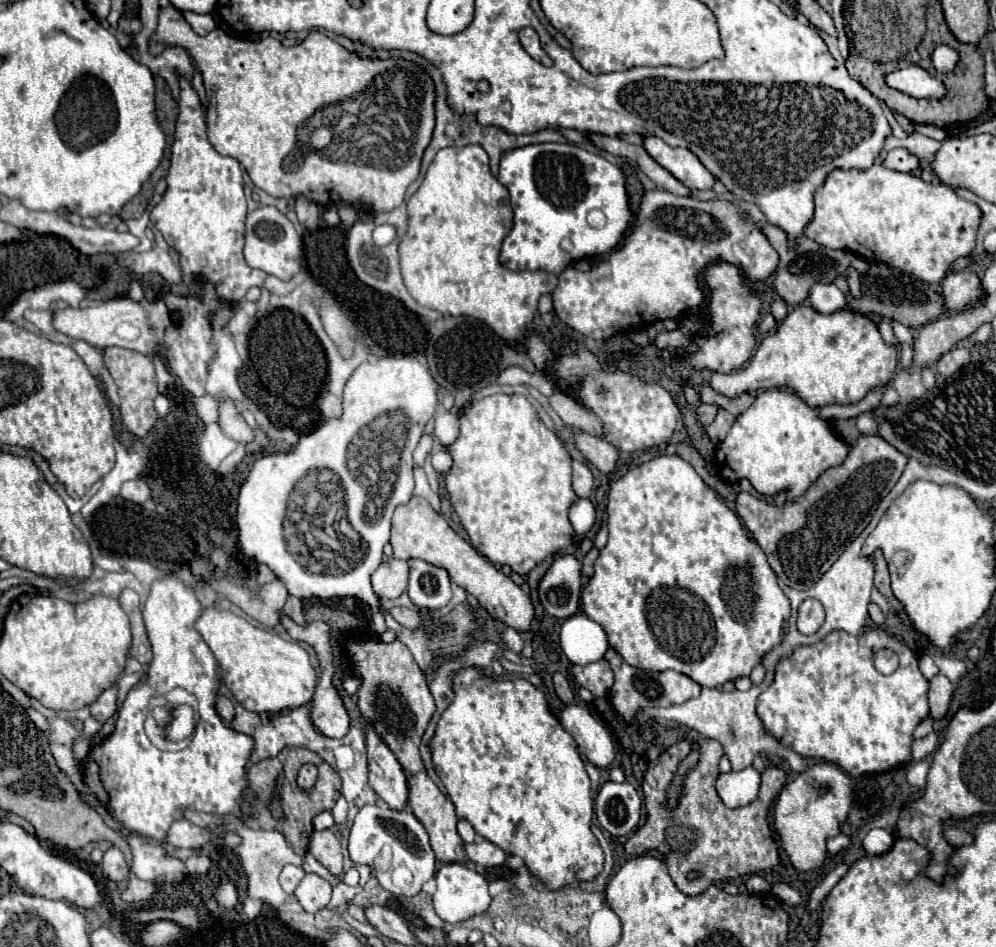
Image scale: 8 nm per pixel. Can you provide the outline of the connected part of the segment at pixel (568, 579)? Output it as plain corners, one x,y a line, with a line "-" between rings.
560,555
540,581
540,603
546,613
568,619
578,613
582,573
574,555

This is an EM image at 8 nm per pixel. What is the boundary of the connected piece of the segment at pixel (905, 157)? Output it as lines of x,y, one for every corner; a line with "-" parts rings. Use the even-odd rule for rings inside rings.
892,149
886,153
882,165
886,169
892,169
892,171
902,171
902,173
910,173
918,167
918,161
912,153
908,153
906,149

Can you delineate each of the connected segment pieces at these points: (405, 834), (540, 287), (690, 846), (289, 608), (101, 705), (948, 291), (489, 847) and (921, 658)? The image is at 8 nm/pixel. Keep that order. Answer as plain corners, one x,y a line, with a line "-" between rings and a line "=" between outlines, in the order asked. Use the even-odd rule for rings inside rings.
384,805
362,807
350,831
348,851
354,863
368,865
380,885
394,895
418,895
422,885
436,875
436,857
428,843
426,829
410,809
392,811
=
464,145
464,147
444,147
436,153
434,161
430,163
428,171
426,171
426,177
420,185
420,189
410,197
408,201
408,231
406,231
406,237
402,239
400,243
400,267
402,267
402,277
404,277
404,283
410,291
410,295
424,307
430,307
430,309
436,309
440,313
448,313
448,315
466,315
466,317
474,317
474,319
480,319
484,321
488,327
492,327
502,339
506,341
524,341
526,347
528,347
528,355
530,359
534,361
534,365
537,370
546,370
546,367
550,365
552,361
552,351
550,347
536,335
528,333
528,323
532,321
534,313
536,313
536,305
538,305
538,299
542,293
552,293
552,289
556,287
558,279
554,273
550,271
508,271
500,265
498,261
498,255
500,255
500,245
502,245
502,239
508,235
508,229
512,229
512,207
510,207
510,201
508,201
508,189
504,189
504,185
498,183
496,177
492,177
490,173
490,167
488,167
488,155
486,151
480,147
480,145
=
682,739
674,743
670,749
666,749
656,767
650,771
650,779
646,779
646,789
644,789
644,805
648,819
646,823
634,831
632,837
624,843
624,851
632,857
644,855
648,851
656,851
664,855
670,877
674,883
686,893
686,895
698,895
704,889
708,889
712,883
718,881
728,881
736,879
740,875
754,875
754,873
764,873
770,871
774,865
780,863
780,851
778,843
774,839
774,831
768,821
768,809
780,789
786,783
786,773
768,767
762,775
762,785
756,801
752,801
748,807
736,807
730,809
722,803
722,799
716,793
716,777
720,775
718,771
718,761
722,757
722,749
718,741
704,739
700,745
700,763
696,769
692,769
684,781
684,793
678,803
678,809
666,811
662,807
664,793
668,789
668,783
672,781
674,771
678,769
680,759
684,759
692,749
692,743
688,739
-
694,871
698,873
698,879
688,879
686,875
=
294,595
288,597
288,601
284,605
284,613
290,619
294,619
298,625
306,625
306,619
304,619
304,613
302,613
302,603
300,603
298,597
294,597
=
116,685
106,689
92,705
90,705
90,713
98,723
106,723
114,713
116,713
=
966,271
948,273
942,281
942,297
944,309
956,313
964,309
964,305
972,305
972,301
980,297
980,279
974,273
=
486,839
466,845
466,855
472,863
484,865
484,867
498,867
498,865
504,865
508,859
508,855
500,847
496,847
=
918,651
918,663
920,663
920,671
922,671
922,675
930,681
934,675
938,675
938,667
936,667
936,663
932,661
932,657
928,655
928,653
920,653

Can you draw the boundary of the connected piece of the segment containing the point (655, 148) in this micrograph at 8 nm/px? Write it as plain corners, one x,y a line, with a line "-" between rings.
646,135
642,139
648,155
670,171
680,183
690,189
710,189
714,185
712,173
698,161
698,157
684,147
670,147
656,135

